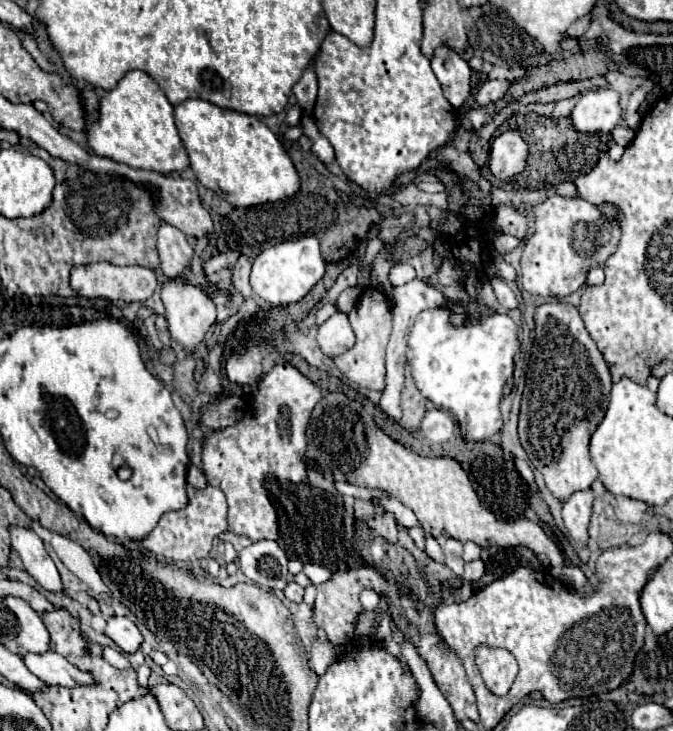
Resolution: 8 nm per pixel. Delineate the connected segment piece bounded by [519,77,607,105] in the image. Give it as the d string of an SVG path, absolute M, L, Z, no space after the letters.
M593 77L593 79L585 79L585 81L571 81L571 83L557 83L557 85L541 89L541 91L523 95L519 99L519 103L521 105L529 105L529 103L553 103L553 101L575 97L575 95L583 93L585 89L595 89L595 87L605 87L605 85L607 85L607 81L603 77Z

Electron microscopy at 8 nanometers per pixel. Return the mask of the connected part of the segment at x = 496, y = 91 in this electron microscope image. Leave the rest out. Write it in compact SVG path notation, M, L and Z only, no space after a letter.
M485 81L477 95L475 95L475 101L479 105L487 105L487 103L495 103L497 99L501 99L505 93L507 93L507 87L509 83L507 81Z

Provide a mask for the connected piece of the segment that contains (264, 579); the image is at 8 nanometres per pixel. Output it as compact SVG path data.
M255 541L239 555L239 569L255 585L269 591L283 591L289 583L287 557L275 541Z

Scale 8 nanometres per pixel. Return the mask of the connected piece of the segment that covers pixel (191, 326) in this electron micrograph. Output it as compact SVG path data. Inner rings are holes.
M175 277L169 283L165 283L161 289L161 297L163 297L165 309L167 309L167 321L169 321L171 337L185 349L185 353L193 353L203 343L209 327L217 321L215 303L207 297L205 291L201 291L195 285L189 285L181 277Z

